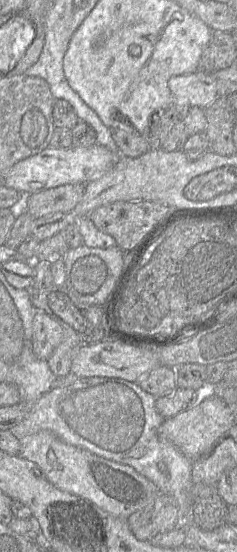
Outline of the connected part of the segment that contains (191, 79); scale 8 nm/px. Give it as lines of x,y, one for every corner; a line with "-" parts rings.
200,70
173,76
168,86
174,97
174,105
184,109
194,106
205,109
219,97
213,75

